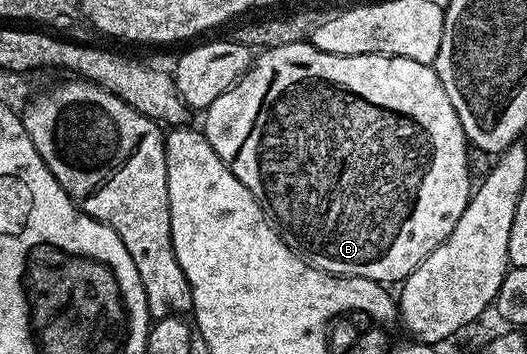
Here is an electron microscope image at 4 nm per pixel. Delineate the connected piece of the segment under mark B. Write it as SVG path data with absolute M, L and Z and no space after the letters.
M307 41L265 49L252 60L251 68L238 83L213 99L204 117L207 118L201 124L203 136L231 168L232 175L259 200L260 207L283 242L305 264L335 277L402 282L451 234L453 227L457 227L457 219L461 219L461 211L465 211L473 192L473 178L466 163L469 142L461 127L461 119L457 119L457 111L453 111L453 103L449 103L449 95L445 95L445 87L441 87L441 79L434 68L408 57L386 57L384 53L333 55L322 53L315 44Z

